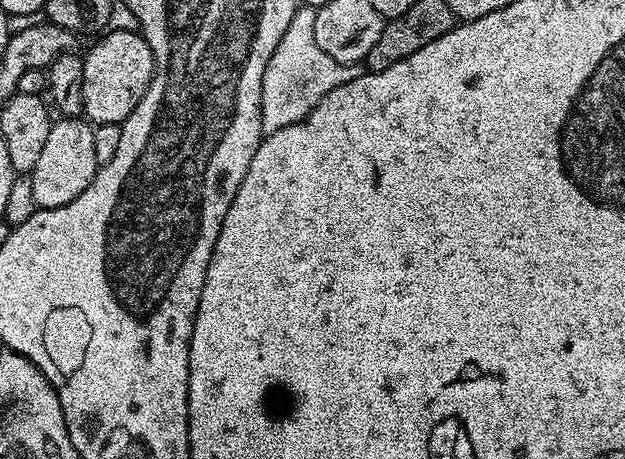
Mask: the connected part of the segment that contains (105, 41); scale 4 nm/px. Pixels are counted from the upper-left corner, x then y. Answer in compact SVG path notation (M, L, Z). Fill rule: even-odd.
M121 28L118 32L109 30L104 33L100 38L94 39L93 44L89 48L89 53L84 53L83 56L83 116L86 121L92 122L94 125L98 124L124 124L127 117L131 114L131 110L135 110L135 106L139 106L139 102L143 98L143 94L147 94L147 86L151 86L151 78L153 77L153 55L151 54L151 46L147 46L144 36L141 35L140 31L132 30L128 32L127 29Z

